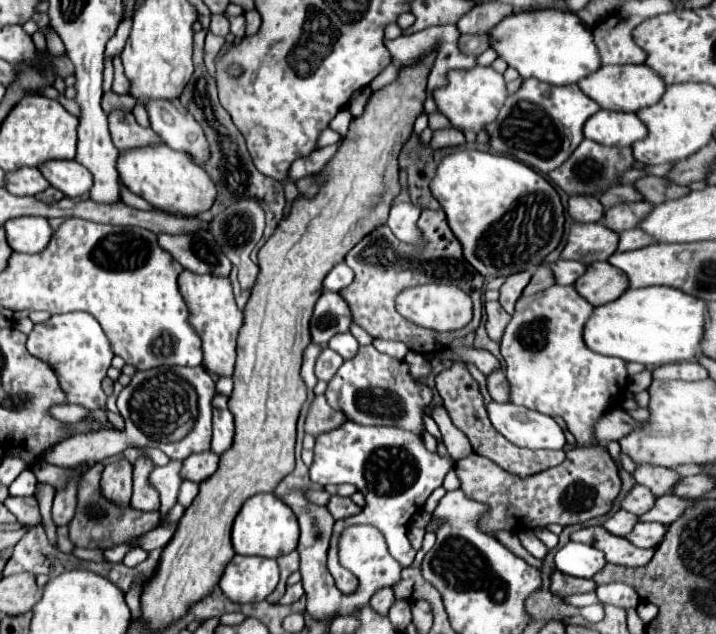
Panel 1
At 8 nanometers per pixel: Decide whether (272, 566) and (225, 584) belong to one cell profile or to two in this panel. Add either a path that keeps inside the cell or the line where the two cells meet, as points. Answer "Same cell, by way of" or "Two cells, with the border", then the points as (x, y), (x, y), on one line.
Same cell, by way of (248, 585)

